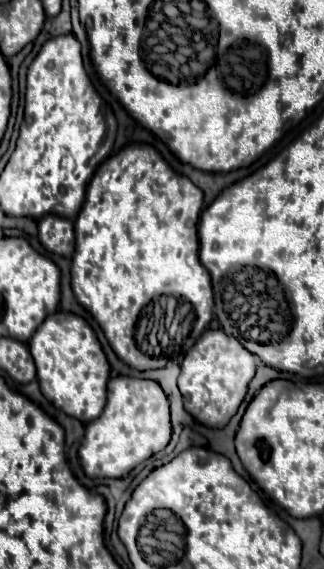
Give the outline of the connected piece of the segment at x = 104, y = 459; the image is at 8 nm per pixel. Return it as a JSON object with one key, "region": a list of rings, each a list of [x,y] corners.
{"region":[[[112,378],[108,382],[108,402],[102,416],[86,426],[78,456],[90,478],[124,478],[138,464],[164,450],[170,442],[170,406],[158,382],[140,378]]]}

